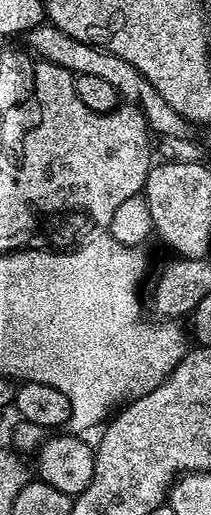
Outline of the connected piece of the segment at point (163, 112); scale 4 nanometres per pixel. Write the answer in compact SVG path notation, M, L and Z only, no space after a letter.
M41 22L32 28L26 34L26 40L29 44L27 47L41 61L56 68L57 66L65 68L68 71L65 73L68 74L75 74L76 76L94 74L97 78L103 78L106 82L110 82L110 86L114 86L114 90L118 90L123 101L132 104L143 112L149 129L157 137L184 136L187 134L188 128L190 129L189 121L184 120L182 114L178 114L178 110L174 110L174 106L170 106L170 102L166 102L166 98L162 98L162 94L158 94L158 90L154 90L154 86L150 86L150 82L144 75L141 72L136 72L134 66L130 66L130 62L118 58L118 54L108 52L105 48L94 44L78 42L78 38L70 38L70 34L62 34L62 30L58 30L47 22Z

